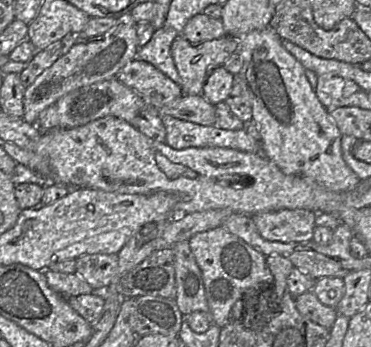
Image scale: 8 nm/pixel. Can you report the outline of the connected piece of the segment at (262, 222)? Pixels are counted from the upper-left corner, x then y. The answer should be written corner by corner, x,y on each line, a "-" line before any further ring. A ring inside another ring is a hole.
304,209
261,212
252,216
259,234
268,241
303,243
313,238
317,213

